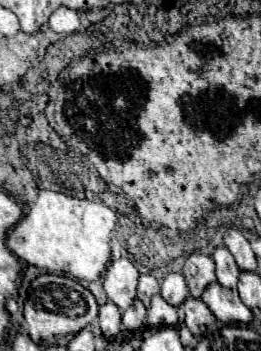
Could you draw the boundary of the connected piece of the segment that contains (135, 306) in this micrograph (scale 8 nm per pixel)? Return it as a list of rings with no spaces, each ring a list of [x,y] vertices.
[[[134,299],[134,303],[122,313],[122,323],[128,331],[142,329],[146,323],[146,307],[140,303],[140,299]]]

